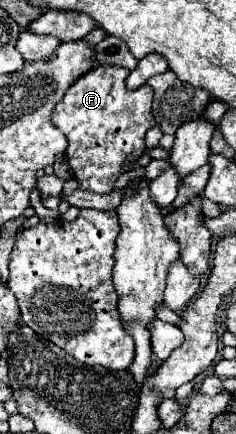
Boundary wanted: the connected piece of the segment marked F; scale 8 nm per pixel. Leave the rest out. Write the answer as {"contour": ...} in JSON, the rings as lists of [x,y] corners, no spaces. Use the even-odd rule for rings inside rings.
{"contour":[[[95,66],[85,76],[79,76],[75,84],[69,86],[61,102],[53,110],[53,124],[67,136],[67,162],[71,168],[73,178],[79,182],[81,190],[97,192],[97,194],[109,194],[115,188],[117,178],[125,172],[125,164],[137,162],[145,152],[145,134],[153,126],[153,114],[151,114],[151,102],[153,102],[153,90],[145,84],[137,90],[127,90],[125,78],[129,72],[119,66]]]}

